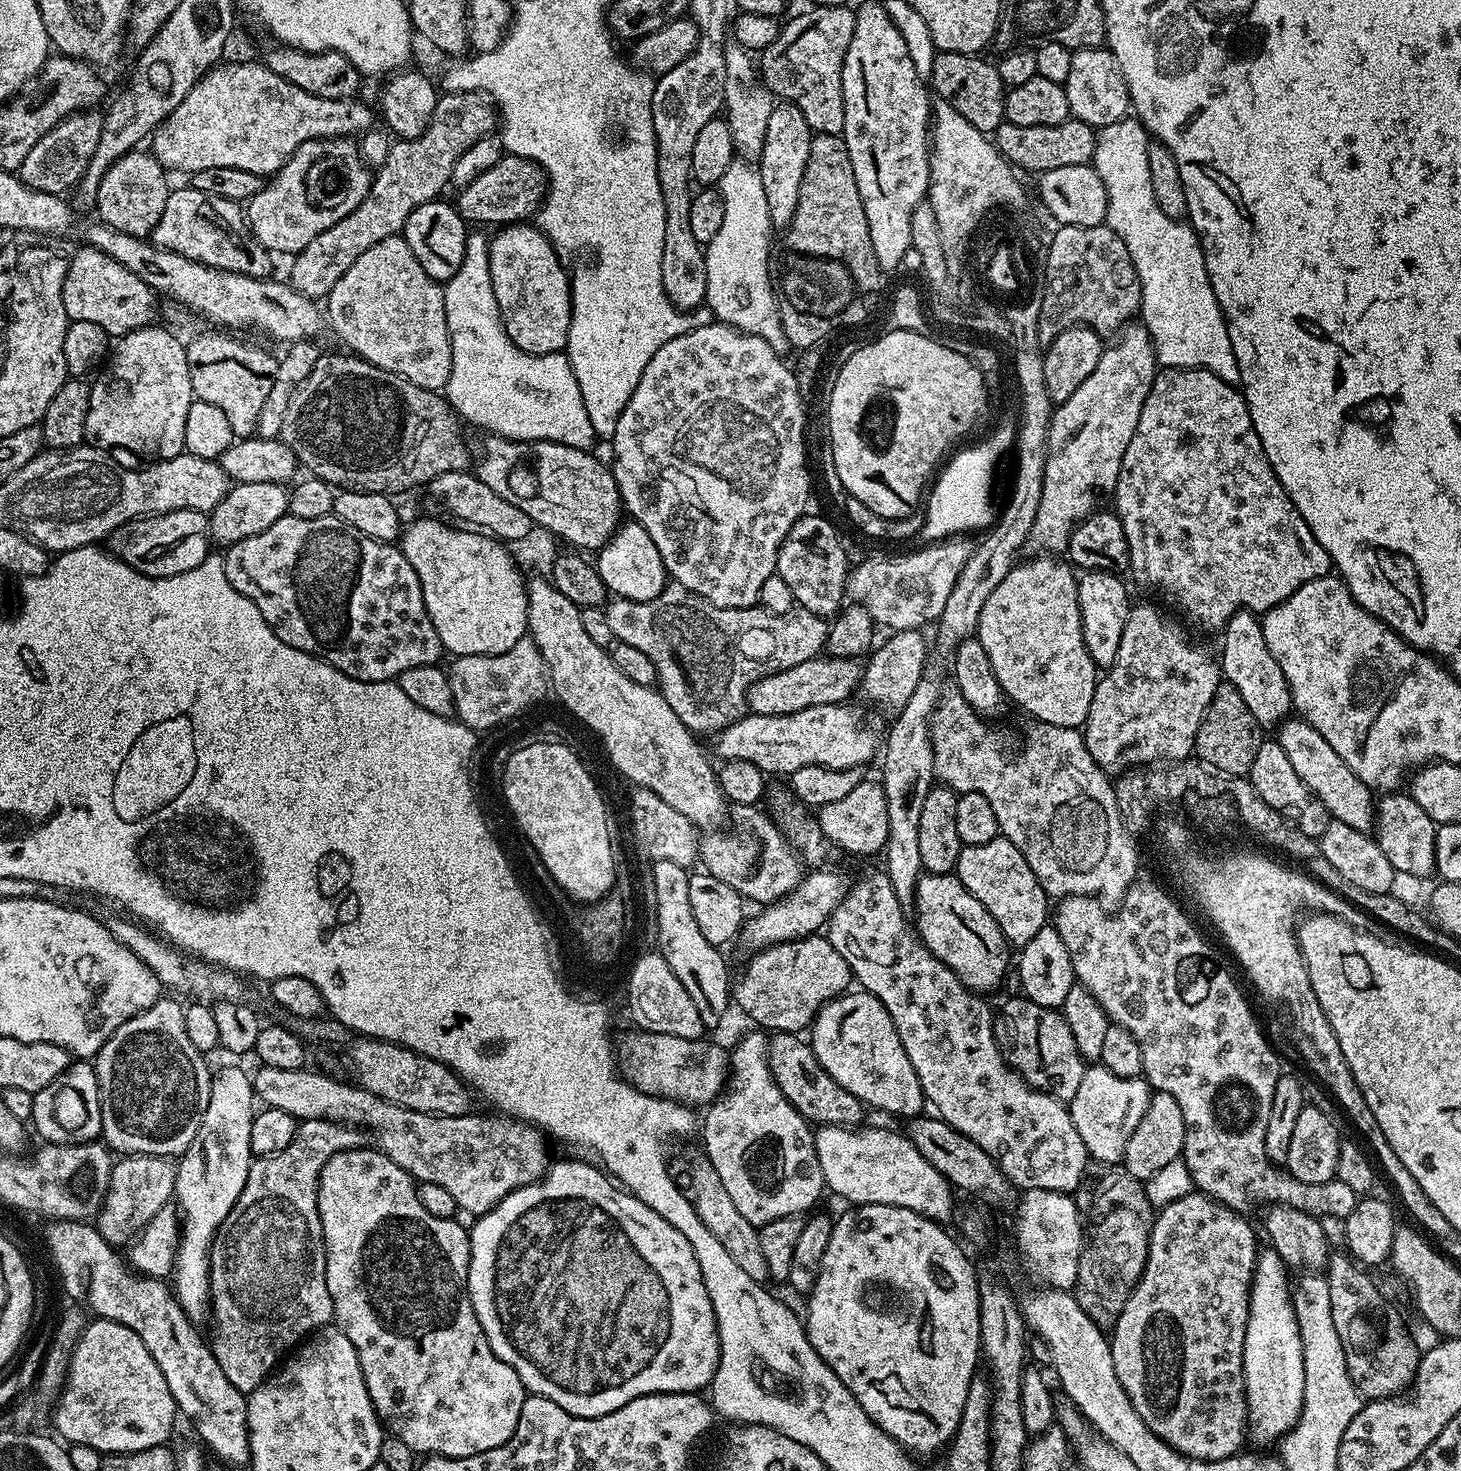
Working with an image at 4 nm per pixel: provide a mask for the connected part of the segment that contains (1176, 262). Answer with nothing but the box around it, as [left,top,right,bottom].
[1091,118,1239,385]

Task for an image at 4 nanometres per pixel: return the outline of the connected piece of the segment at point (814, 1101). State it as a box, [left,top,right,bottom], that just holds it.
[768,1032,865,1126]

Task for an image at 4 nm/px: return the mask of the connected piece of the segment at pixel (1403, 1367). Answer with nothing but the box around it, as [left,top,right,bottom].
[1326,1250,1422,1401]

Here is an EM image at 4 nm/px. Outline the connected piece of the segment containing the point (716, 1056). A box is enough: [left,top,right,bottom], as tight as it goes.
[618,1030,730,1106]

